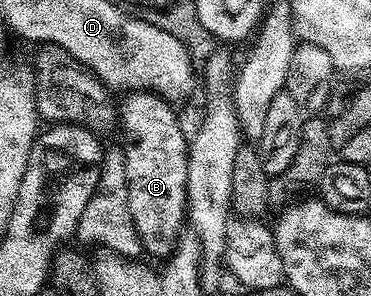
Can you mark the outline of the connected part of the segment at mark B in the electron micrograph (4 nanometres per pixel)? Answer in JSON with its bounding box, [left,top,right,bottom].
[117,91,189,258]

